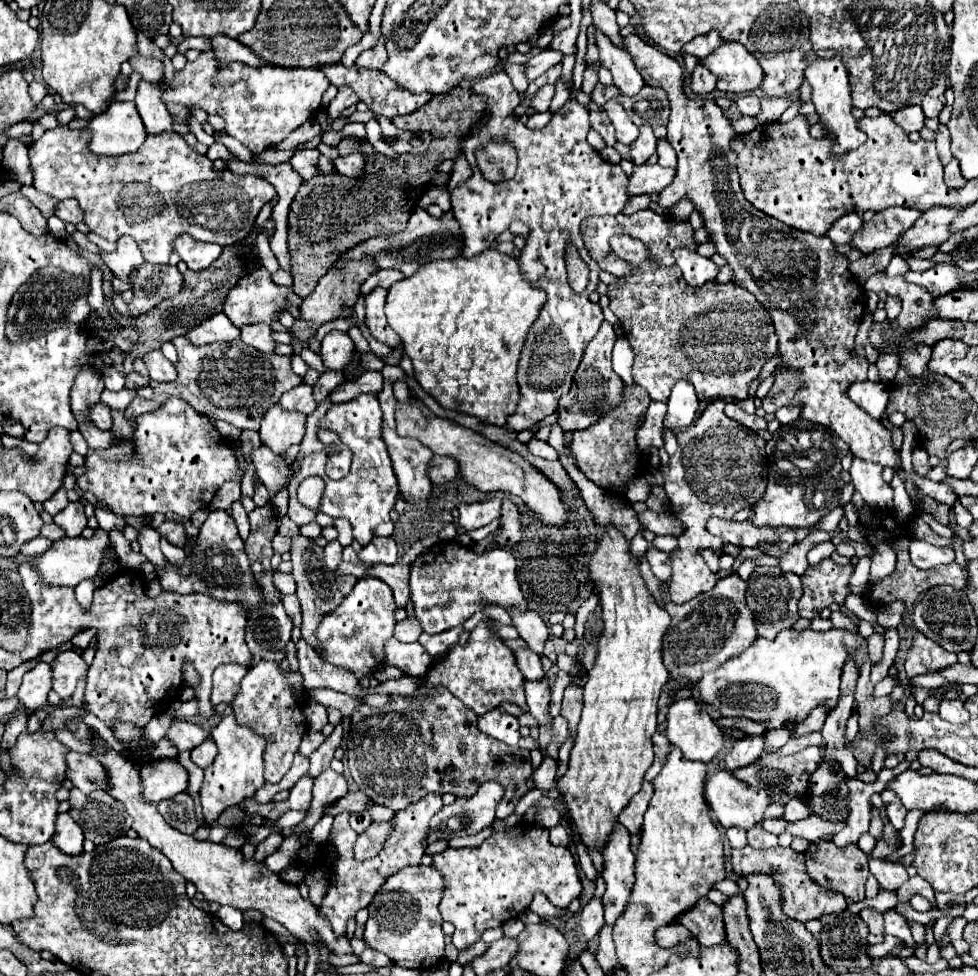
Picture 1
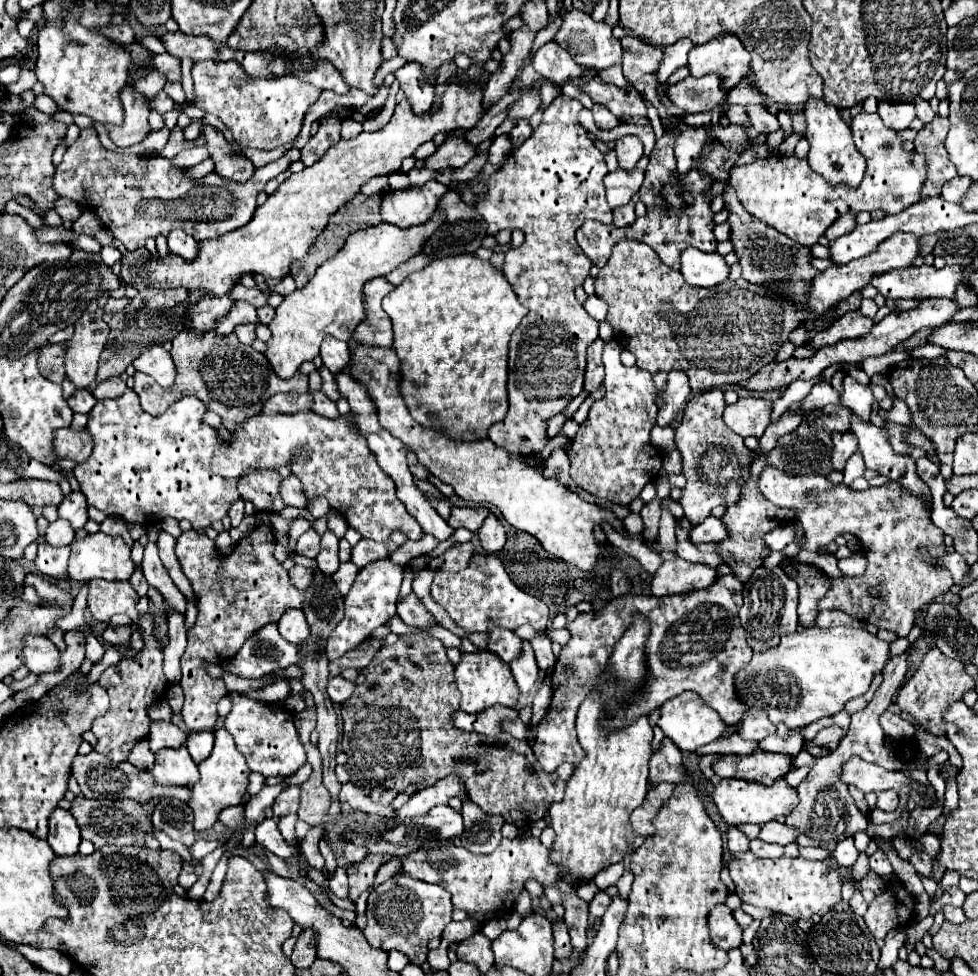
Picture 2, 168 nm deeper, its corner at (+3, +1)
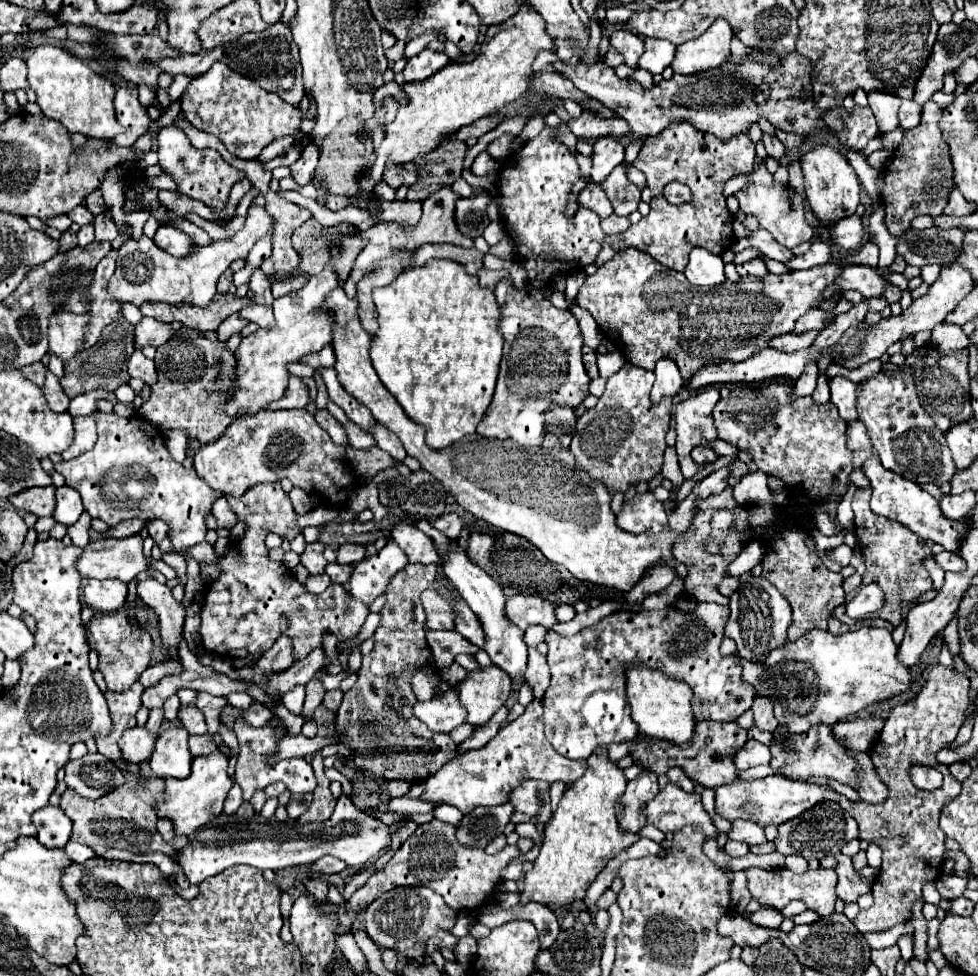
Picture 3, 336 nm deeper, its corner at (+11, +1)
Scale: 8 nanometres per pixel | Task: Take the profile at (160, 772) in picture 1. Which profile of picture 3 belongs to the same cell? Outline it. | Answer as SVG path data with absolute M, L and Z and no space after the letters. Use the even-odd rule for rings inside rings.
M174 727L160 733L154 753L150 757L150 769L156 777L184 779L190 775L192 755L188 751L188 731Z

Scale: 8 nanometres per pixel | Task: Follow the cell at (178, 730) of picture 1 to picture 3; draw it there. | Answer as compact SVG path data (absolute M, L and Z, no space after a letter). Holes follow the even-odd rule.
M132 727L126 729L120 743L122 743L122 759L130 763L144 763L150 759L154 751L158 735L152 735L146 727Z

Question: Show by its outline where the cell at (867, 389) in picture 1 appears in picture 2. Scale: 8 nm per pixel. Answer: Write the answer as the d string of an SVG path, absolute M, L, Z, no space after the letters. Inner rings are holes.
M846 375L842 381L842 395L840 395L840 405L852 409L862 421L870 419L870 411L872 411L872 401L874 395L870 391L868 385L860 385L854 377Z

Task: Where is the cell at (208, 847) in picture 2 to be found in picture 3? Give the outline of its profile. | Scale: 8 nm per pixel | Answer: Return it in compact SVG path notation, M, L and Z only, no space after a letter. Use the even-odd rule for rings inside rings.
M150 777L146 787L134 787L134 783L126 783L126 787L118 787L118 791L112 791L110 795L90 801L80 795L76 795L72 789L66 789L60 799L60 809L72 819L72 841L88 845L96 855L102 855L106 849L126 849L138 855L162 851L168 857L174 857L174 847L164 843L164 839L158 835L154 823L156 823L156 807L154 801L164 801L164 779Z

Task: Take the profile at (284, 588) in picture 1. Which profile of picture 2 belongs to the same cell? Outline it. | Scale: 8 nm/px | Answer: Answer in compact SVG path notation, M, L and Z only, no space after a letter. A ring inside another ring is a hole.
M296 565L296 567L290 571L290 581L292 581L298 589L306 589L306 587L310 587L312 579L314 579L314 569L298 567L298 565Z

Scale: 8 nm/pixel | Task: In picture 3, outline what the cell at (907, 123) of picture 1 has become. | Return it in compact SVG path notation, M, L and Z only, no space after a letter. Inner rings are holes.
M870 91L868 105L878 121L880 133L890 133L898 127L900 99L894 99L894 95L882 95L882 91Z

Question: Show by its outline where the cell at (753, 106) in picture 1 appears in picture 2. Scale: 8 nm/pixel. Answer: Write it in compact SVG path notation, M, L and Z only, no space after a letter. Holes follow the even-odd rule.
M748 105L748 115L750 115L750 121L752 121L752 127L758 131L758 133L772 133L772 131L778 131L780 129L780 123L778 119L768 113L764 107L760 105Z

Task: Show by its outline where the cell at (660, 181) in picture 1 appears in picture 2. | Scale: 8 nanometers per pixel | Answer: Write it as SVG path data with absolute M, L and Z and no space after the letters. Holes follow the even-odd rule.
M616 169L608 173L604 179L604 187L610 207L616 209L620 205L626 205L634 197L634 193L638 193L642 181L644 181L644 173L640 169L630 169L630 171Z

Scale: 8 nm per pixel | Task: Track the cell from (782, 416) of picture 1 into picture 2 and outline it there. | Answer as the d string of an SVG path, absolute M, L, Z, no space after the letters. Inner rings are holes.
M823 380L812 387L812 391L804 399L804 417L808 415L810 409L814 407L826 407L826 405L838 405L838 393L834 391L829 380Z

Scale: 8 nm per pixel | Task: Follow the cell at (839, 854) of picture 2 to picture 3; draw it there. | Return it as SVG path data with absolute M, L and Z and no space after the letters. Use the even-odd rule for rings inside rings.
M836 853L836 873L838 873L838 897L842 901L856 901L860 895L870 893L872 883L866 877L860 877L854 867L852 859L844 853Z

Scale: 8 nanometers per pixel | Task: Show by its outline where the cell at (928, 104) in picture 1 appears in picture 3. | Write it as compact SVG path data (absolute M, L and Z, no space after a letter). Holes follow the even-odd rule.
M908 99L908 101L902 101L900 105L900 111L898 111L898 119L900 119L900 127L902 129L912 129L920 123L920 117L922 117L922 105Z

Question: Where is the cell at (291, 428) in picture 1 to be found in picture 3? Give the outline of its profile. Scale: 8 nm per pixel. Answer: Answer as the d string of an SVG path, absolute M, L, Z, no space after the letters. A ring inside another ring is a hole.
M292 375L286 393L282 395L282 399L270 403L270 411L274 411L274 409L302 409L302 407L306 407L308 401L310 401L308 387L302 383L300 377Z

